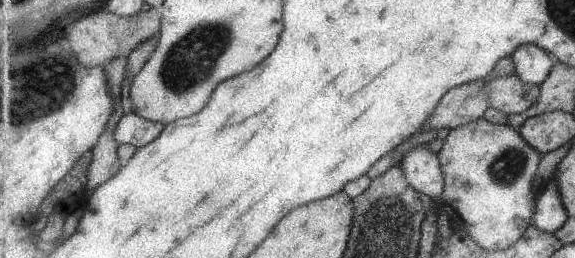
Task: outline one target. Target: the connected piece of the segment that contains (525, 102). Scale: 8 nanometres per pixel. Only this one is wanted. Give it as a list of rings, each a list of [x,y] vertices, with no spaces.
[[[517,73],[505,78],[492,78],[487,84],[491,105],[505,114],[518,115],[529,110],[540,99],[540,87],[525,84]]]

